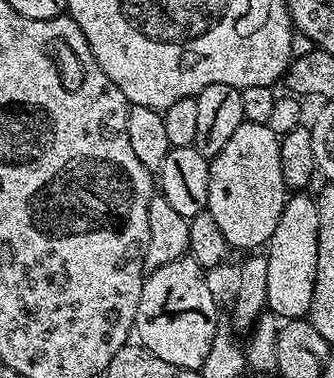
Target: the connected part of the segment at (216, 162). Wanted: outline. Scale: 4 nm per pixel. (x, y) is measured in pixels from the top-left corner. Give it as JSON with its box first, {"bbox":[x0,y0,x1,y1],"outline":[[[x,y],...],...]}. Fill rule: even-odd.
{"bbox":[206,121,284,251],"outline":[[[244,121],[237,131],[233,131],[219,154],[210,158],[206,212],[217,219],[217,227],[221,227],[232,250],[255,251],[258,245],[268,244],[284,202],[279,137],[267,124]]]}

